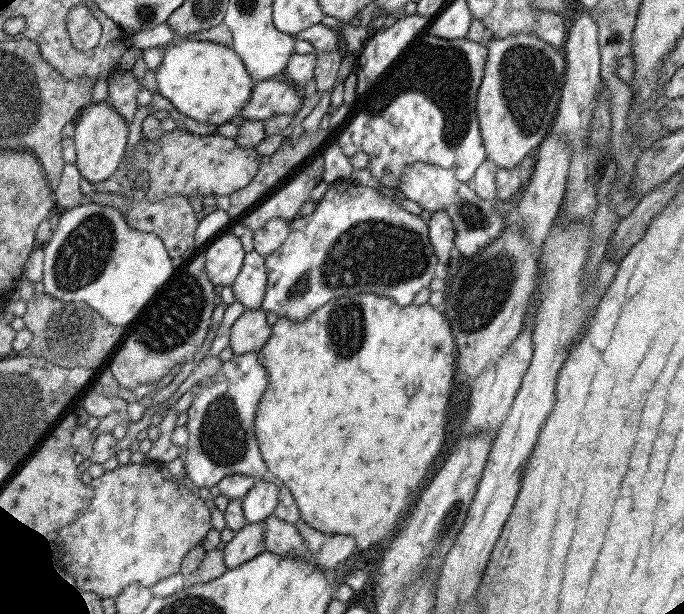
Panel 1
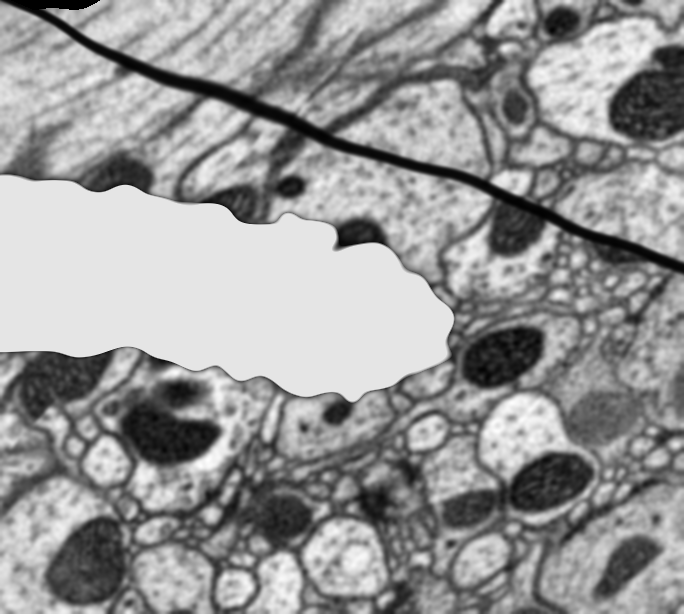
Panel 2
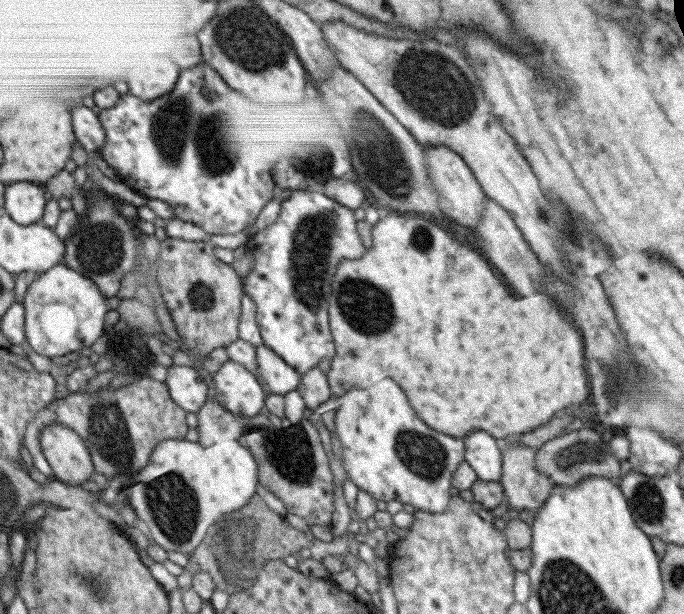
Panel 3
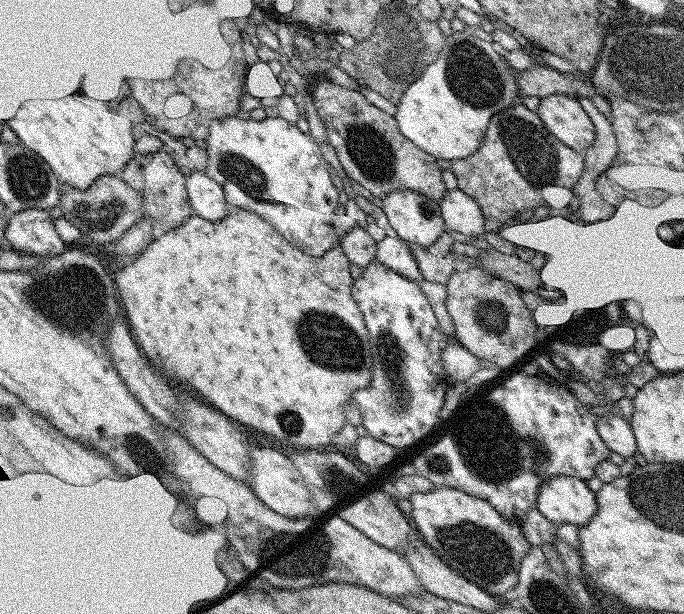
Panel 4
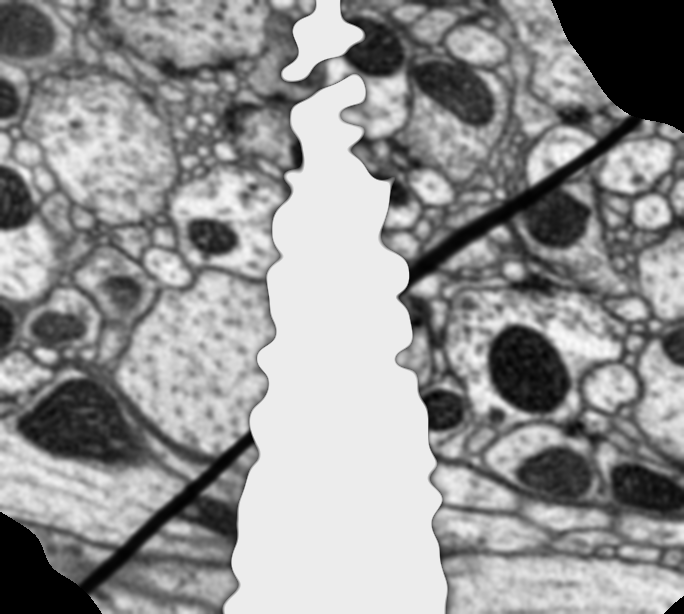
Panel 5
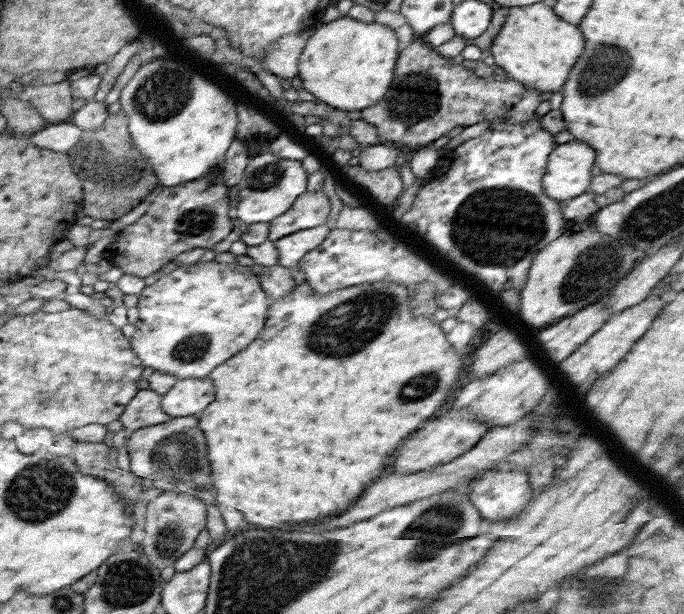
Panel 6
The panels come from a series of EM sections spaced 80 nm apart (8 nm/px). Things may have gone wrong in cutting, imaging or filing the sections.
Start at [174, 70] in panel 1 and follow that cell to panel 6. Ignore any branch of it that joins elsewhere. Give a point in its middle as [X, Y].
[352, 65]

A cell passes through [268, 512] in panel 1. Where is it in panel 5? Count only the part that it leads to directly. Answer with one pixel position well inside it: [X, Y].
[169, 269]

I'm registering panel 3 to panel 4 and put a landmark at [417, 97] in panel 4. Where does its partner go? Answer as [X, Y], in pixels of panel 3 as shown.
[235, 495]

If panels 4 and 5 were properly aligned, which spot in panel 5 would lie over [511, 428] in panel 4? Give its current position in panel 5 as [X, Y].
[539, 346]

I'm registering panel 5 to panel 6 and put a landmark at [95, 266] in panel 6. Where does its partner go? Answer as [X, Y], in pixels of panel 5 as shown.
[213, 110]

